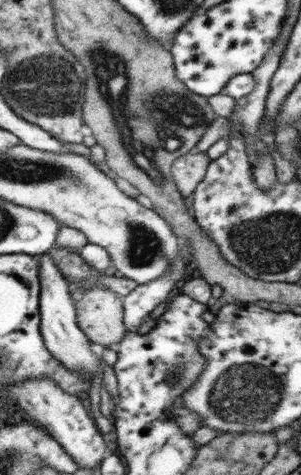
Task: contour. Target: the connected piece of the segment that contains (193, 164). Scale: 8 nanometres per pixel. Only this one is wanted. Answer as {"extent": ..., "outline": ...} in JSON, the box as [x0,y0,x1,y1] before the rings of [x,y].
{"extent":[171,151,210,197],"outline":[[[192,151],[173,161],[171,174],[182,197],[187,197],[196,190],[207,174],[210,159],[206,152]]]}

